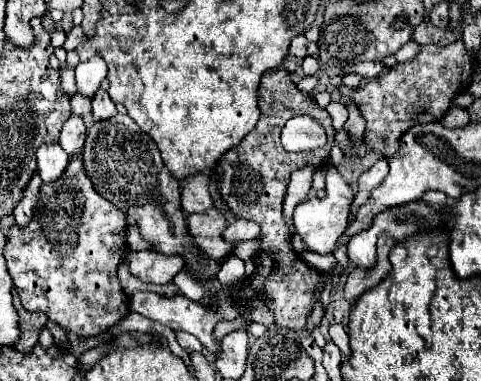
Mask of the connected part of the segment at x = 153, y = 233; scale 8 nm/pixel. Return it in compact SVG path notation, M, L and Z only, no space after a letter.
M117 114L109 120L95 122L87 130L83 166L97 194L101 194L107 202L113 202L119 210L125 210L125 214L137 222L139 234L151 244L151 250L165 256L181 256L185 260L183 270L189 272L201 286L207 286L217 278L221 262L215 258L205 258L205 254L193 246L193 238L189 238L177 180L173 180L169 170L163 166L155 142L141 132L127 114Z

